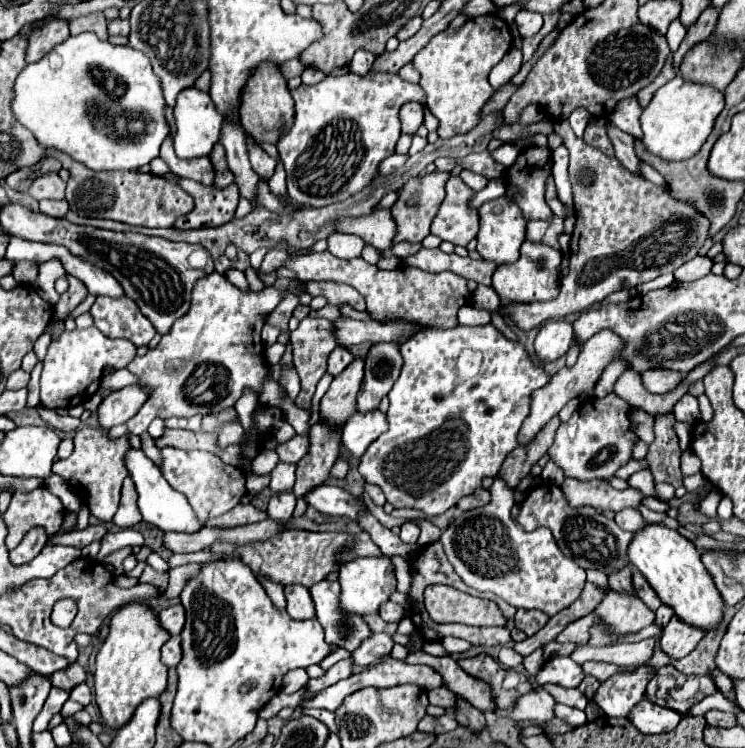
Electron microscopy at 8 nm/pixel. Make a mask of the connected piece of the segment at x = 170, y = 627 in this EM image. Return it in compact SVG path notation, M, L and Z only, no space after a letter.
M173 604L159 612L159 622L169 634L181 634L185 624L185 610L181 604Z

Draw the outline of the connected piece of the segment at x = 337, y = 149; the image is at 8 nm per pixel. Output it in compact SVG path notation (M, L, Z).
M369 72L367 76L327 76L319 84L291 90L295 102L293 124L277 140L277 152L287 172L287 194L293 202L311 208L321 208L333 202L341 202L361 188L365 188L373 178L377 178L377 166L383 158L395 152L395 144L401 136L399 110L409 100L423 100L423 88L399 78L399 74Z

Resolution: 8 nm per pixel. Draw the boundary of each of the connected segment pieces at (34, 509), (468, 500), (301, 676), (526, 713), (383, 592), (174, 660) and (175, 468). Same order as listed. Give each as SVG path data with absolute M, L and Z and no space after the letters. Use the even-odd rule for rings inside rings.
M37 488L33 492L13 492L11 504L7 508L7 512L3 514L3 520L7 524L7 538L5 538L5 546L9 550L13 550L25 536L25 532L29 532L31 528L43 528L47 532L47 536L53 536L55 532L59 532L61 524L63 524L63 516L65 516L65 508L61 504L61 500L57 496L53 496L47 488Z
M477 488L471 496L465 496L459 500L457 508L467 512L467 510L473 510L473 508L479 508L481 504L487 504L491 500L491 494L485 490L485 488Z
M301 668L301 670L293 670L285 676L283 680L283 692L285 694L293 694L297 692L299 688L303 688L307 684L307 672Z
M535 686L533 692L527 692L521 700L517 700L517 704L513 708L501 710L495 708L497 716L509 716L513 720L533 720L533 722L547 722L553 716L553 708L555 708L555 700L553 696L543 690L541 686Z
M365 556L355 558L351 562L345 562L339 570L339 584L341 584L341 608L349 614L375 614L379 610L379 604L389 600L389 596L395 592L395 568L391 564L391 558L387 556Z
M171 636L165 642L165 646L161 648L161 662L165 666L173 668L173 666L177 666L181 662L181 656L183 656L183 652L181 652L181 636Z
M163 448L161 452L163 452L161 472L163 472L165 480L177 492L183 492L187 496L191 508L195 510L195 514L201 522L209 522L209 520L225 514L233 506L237 506L241 496L247 492L243 470L221 462L221 458L211 452L199 452L199 450L183 452L177 448Z

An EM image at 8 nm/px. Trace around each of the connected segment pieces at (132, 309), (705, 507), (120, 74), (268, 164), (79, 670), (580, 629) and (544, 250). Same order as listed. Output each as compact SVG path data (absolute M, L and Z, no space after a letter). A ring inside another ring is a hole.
M97 296L91 314L95 318L95 326L107 338L125 338L139 348L139 346L147 346L155 336L151 322L127 296L121 298Z
M711 490L707 498L700 502L700 511L708 517L717 517L717 507L723 495L718 490Z
M91 32L71 36L63 44L55 46L49 54L45 54L39 62L27 64L15 82L15 100L11 104L15 118L33 132L41 146L59 150L95 172L137 170L157 158L165 136L169 136L165 106L167 104L161 92L161 82L153 74L149 58L143 52L133 50L131 46L113 46L109 42L103 42ZM95 108L109 108L109 112L133 112L133 116L145 116L149 120L149 124L145 124L145 136L141 136L137 144L133 144L133 140L117 144L117 140L113 140L113 132L105 132L105 124L91 124L91 110Z
M247 140L247 148L249 148L249 160L253 164L253 170L259 174L259 178L269 180L273 176L273 172L275 172L277 160L271 158L269 154L265 154L259 146L255 146L253 140Z
M75 662L75 664L71 664L67 670L55 672L53 678L51 678L51 686L71 692L73 686L77 686L77 684L81 684L81 682L85 682L85 680L87 680L87 672L85 672L85 668L79 666L79 664Z
M594 612L576 620L569 624L555 639L559 643L577 643L579 645L585 645L589 639L590 627L600 622L599 616Z
M525 240L521 246L521 256L513 264L503 264L493 274L493 288L503 300L511 302L531 302L531 300L551 300L559 294L559 266L561 252L549 248L547 244L537 244Z

